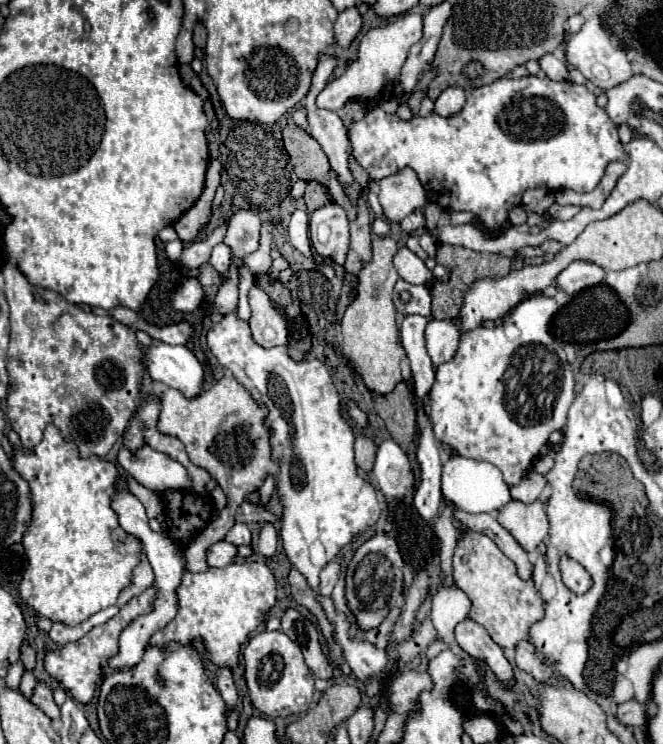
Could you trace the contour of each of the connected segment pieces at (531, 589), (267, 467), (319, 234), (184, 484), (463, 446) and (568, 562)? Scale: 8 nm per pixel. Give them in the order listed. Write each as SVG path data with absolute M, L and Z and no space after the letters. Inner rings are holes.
M461 534L453 554L453 580L473 602L469 616L481 624L501 648L513 650L519 640L529 640L529 626L539 622L545 614L545 602L535 590L533 578L521 580L515 562L511 562L485 534Z
M223 376L211 388L203 388L201 394L197 394L195 398L185 398L183 392L179 390L167 390L163 392L161 398L163 398L163 408L159 414L159 430L163 434L177 436L187 446L189 460L209 470L209 474L219 482L219 486L227 496L227 508L225 508L227 514L235 514L237 506L247 498L247 494L257 492L267 476L275 476L279 472L279 462L271 458L271 442L269 442L271 430L265 428L269 410L257 400L253 400L253 396L235 376Z
M339 204L317 208L309 218L309 238L317 254L343 264L349 250L349 220L345 210Z
M147 444L137 452L121 448L117 452L117 464L149 490L189 488L187 470L169 456L157 454Z
M543 294L529 296L493 328L477 328L465 334L453 360L435 370L435 384L429 392L429 416L437 438L455 448L459 456L497 466L509 488L517 486L523 476L531 472L549 434L565 428L567 410L575 398L575 380L565 358L563 344L549 334L549 320L557 310L559 304L555 298Z
M561 558L561 576L563 582L575 592L575 594L583 594L591 588L591 576L585 572L585 568L579 562L573 562L571 558Z

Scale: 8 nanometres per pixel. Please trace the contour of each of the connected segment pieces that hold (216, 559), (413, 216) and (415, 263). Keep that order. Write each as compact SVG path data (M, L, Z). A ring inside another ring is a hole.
M225 540L211 544L207 550L209 566L227 566L235 560L235 556L237 556L237 546Z
M417 208L417 210L413 210L409 216L405 216L403 220L401 220L401 230L405 232L405 234L413 234L413 232L419 232L419 230L423 230L425 228L425 218L423 218L423 208Z
M401 248L395 254L395 268L397 274L409 282L409 284L423 284L429 286L433 282L433 274L431 270L425 266L425 262L421 258L417 258L409 248Z

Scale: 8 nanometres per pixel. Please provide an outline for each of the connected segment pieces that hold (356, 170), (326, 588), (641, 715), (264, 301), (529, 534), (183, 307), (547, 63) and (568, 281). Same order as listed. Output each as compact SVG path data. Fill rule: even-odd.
M349 150L349 168L351 168L351 174L353 174L353 178L367 190L367 186L369 186L369 174L357 164L357 160L351 156L351 150Z
M337 556L335 560L331 560L323 572L321 572L321 586L319 586L319 592L325 594L325 596L331 596L333 592L333 586L335 582L339 580L339 572L341 572L341 556Z
M629 700L629 702L619 704L619 708L617 708L617 720L623 726L635 726L635 728L647 724L645 710L643 710L643 706L637 700Z
M253 286L249 290L249 304L251 304L251 318L249 326L253 338L261 346L281 346L287 344L287 324L285 320L271 308L271 298L259 288Z
M509 500L497 514L497 520L521 548L537 548L549 536L549 520L541 500L523 504L519 500Z
M189 278L183 282L183 286L173 296L173 308L177 312L193 312L201 304L203 288L197 278Z
M545 54L541 60L539 60L539 64L541 64L541 68L543 68L543 72L551 78L551 80L567 80L567 76L569 76L569 70L567 70L567 64L565 62L561 62L561 60L557 60L553 54Z
M575 260L557 276L557 286L567 294L577 294L583 288L601 284L603 278L605 270L601 266L585 260Z

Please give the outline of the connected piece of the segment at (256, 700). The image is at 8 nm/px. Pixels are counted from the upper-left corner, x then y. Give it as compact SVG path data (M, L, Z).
M281 630L279 632L259 632L255 634L245 650L245 680L249 686L249 696L253 706L269 718L287 718L293 714L307 712L313 704L313 678L307 668L301 648Z

